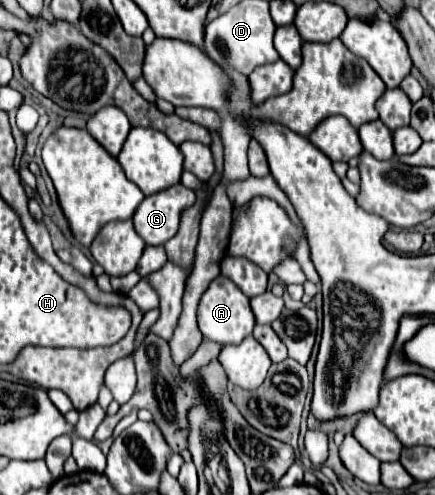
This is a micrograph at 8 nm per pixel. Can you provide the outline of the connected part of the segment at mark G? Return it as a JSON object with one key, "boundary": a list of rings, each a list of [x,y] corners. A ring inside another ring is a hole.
{"boundary":[[[182,184],[146,196],[132,218],[136,232],[146,244],[168,242],[178,232],[182,210],[192,206],[194,200],[194,190]]]}

